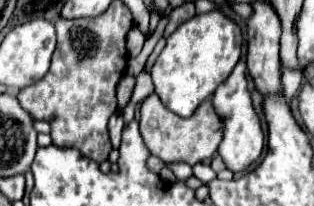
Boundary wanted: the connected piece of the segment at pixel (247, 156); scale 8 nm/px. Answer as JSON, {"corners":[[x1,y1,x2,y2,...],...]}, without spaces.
{"corners":[[246,41,242,45,242,57,238,61,238,65,234,67,234,71,230,73,230,77,214,91,212,97,212,105,216,109,216,113,222,117,224,123,224,133,222,133,222,141,218,147,218,153,222,155,226,167,234,173,244,171,248,165,252,165,264,147,264,133,260,127,260,119,252,107,252,99,250,99,250,91,248,91,248,79,246,79]]}

